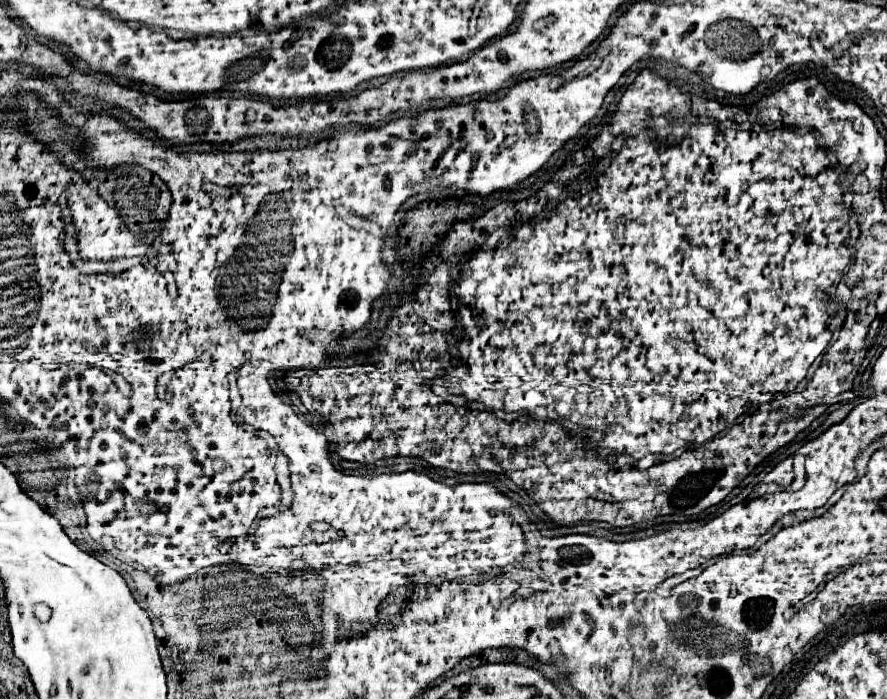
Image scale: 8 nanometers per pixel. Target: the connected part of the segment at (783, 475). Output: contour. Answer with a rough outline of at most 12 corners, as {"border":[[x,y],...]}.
{"border":[[793,455],[765,475],[784,488],[794,480]]}

